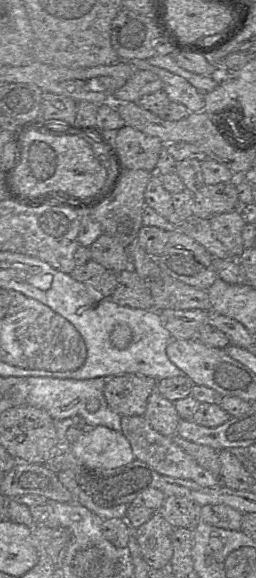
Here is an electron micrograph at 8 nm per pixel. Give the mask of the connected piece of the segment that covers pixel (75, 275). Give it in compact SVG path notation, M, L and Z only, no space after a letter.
M92 259L83 265L76 266L70 276L78 282L91 285L108 298L117 286L117 274Z

